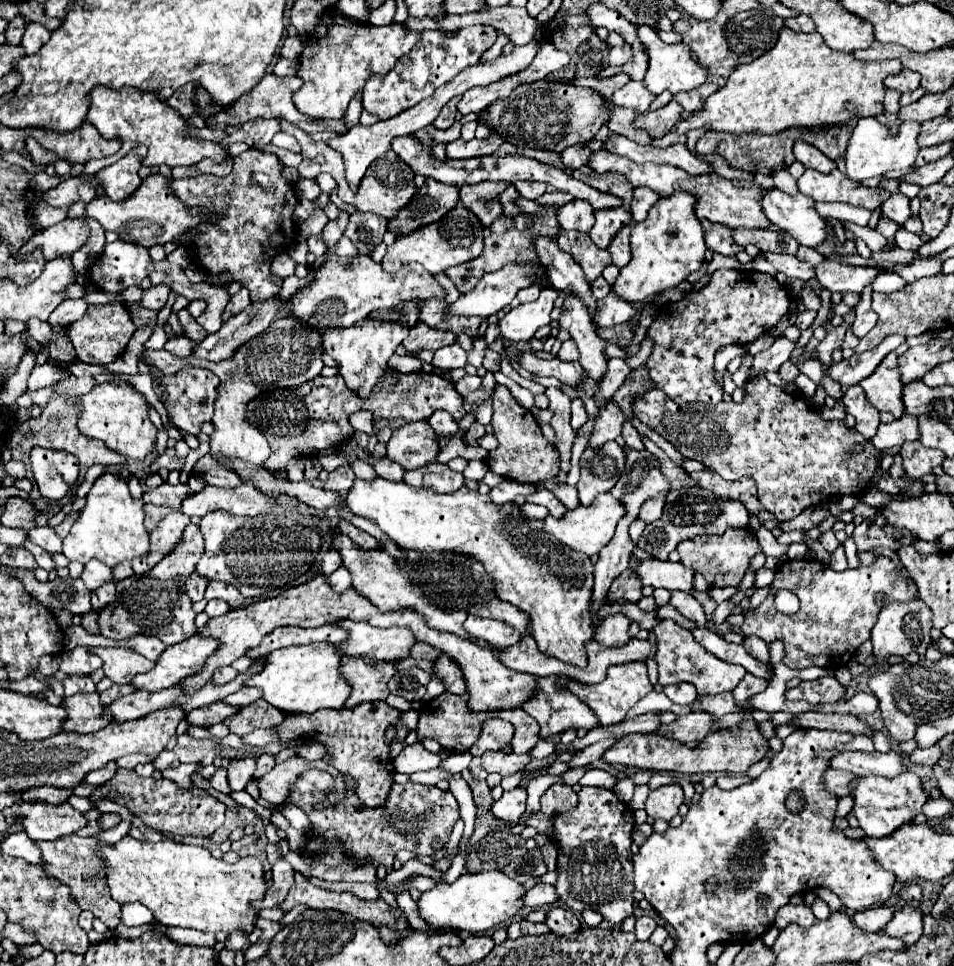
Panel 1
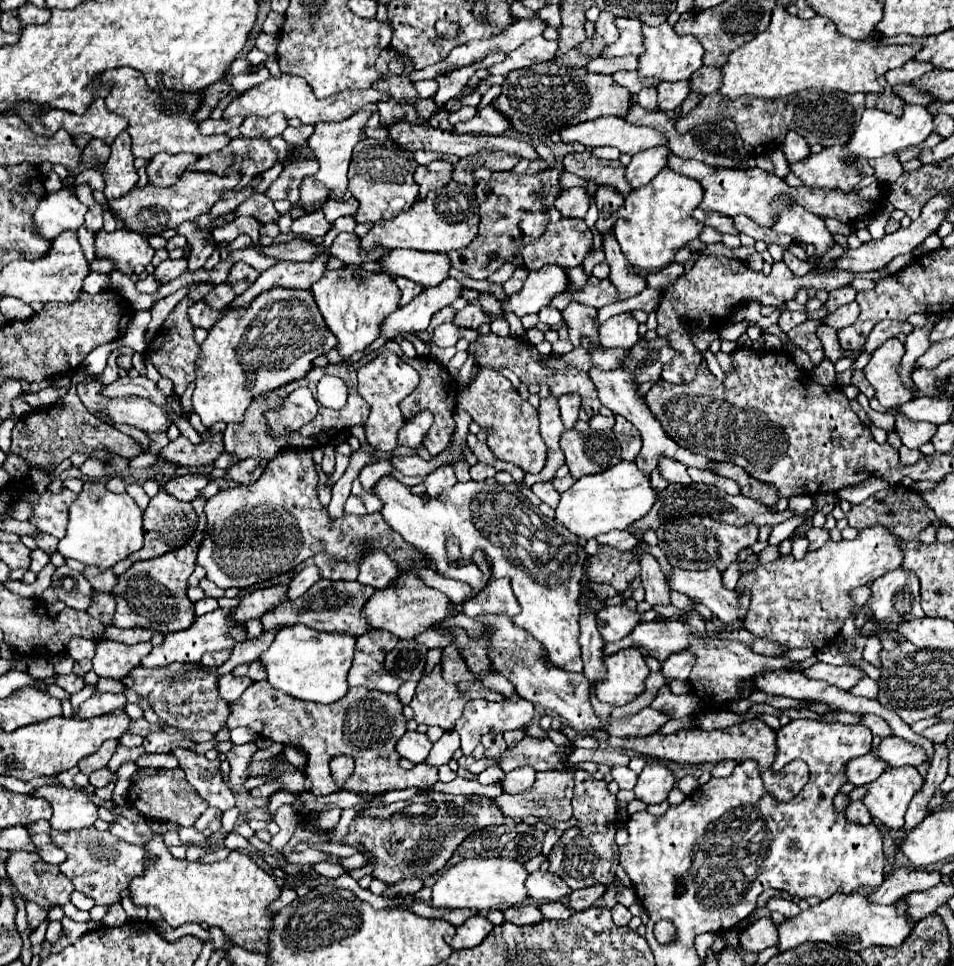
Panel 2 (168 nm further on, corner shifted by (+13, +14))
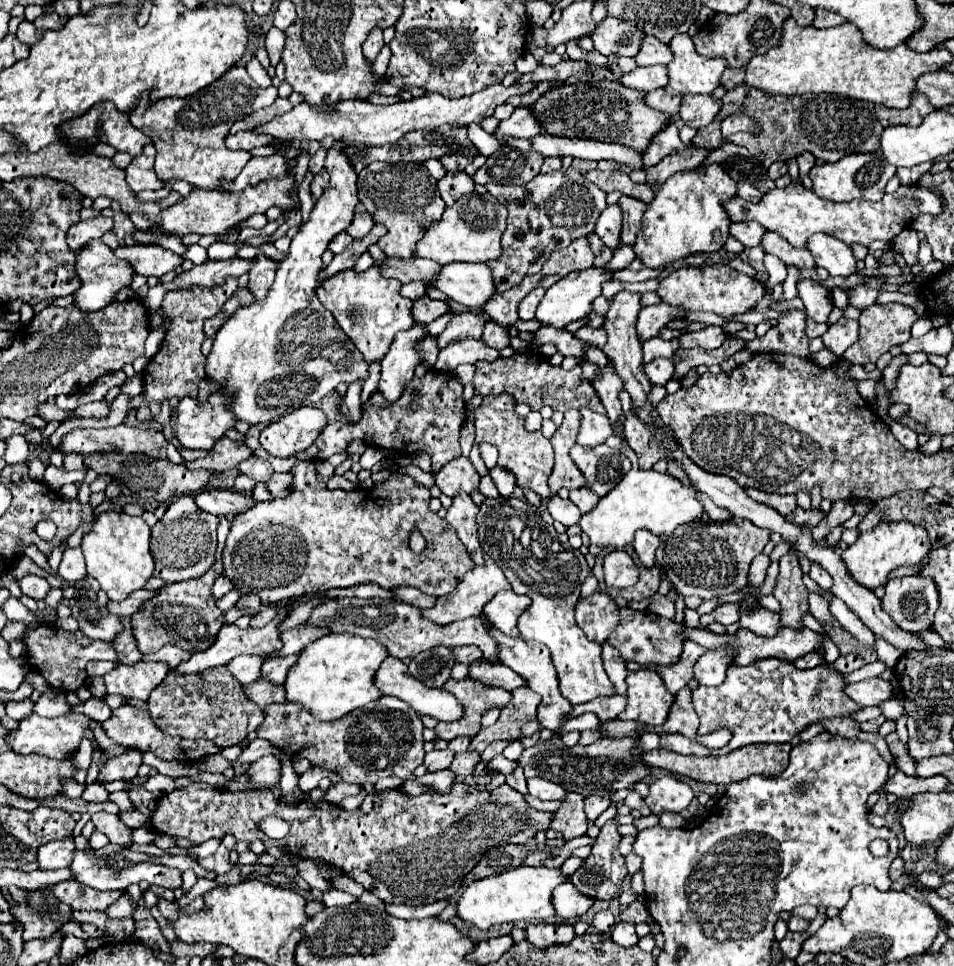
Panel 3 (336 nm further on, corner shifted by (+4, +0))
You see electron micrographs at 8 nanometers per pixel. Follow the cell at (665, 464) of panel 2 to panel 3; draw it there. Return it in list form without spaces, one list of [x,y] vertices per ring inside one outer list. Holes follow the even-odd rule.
[[[702,495],[702,505],[706,507],[706,515],[708,515],[712,521],[716,521],[716,523],[732,519],[732,513],[730,513],[728,509],[718,507],[718,505],[714,505],[714,503],[710,503],[710,499],[708,499],[706,495]]]

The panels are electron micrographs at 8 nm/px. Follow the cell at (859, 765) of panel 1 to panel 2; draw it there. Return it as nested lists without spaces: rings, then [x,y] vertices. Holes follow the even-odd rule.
[[[895,735],[885,737],[879,747],[871,751],[877,759],[885,761],[889,767],[901,767],[901,765],[913,765],[919,767],[925,761],[925,753],[917,749],[915,745],[909,745],[905,739],[899,739]]]

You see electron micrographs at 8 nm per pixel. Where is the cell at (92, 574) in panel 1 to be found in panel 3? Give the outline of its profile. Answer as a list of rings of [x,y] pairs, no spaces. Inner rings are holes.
[[[142,589],[142,591],[134,591],[134,595],[130,595],[128,599],[124,599],[122,603],[114,603],[110,601],[108,603],[108,611],[118,615],[118,617],[130,617],[138,611],[144,609],[144,601],[146,599],[152,599],[158,591],[148,591],[148,589]]]

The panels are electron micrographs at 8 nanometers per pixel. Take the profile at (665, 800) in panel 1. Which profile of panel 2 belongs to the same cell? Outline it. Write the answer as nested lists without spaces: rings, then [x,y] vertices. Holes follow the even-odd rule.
[[[647,763],[635,785],[635,799],[649,803],[661,803],[673,789],[675,777],[663,763]]]

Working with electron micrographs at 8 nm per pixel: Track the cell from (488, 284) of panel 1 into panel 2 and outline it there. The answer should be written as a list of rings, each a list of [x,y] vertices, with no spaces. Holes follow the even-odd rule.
[[[453,277],[445,279],[437,287],[427,287],[421,295],[417,295],[413,299],[413,303],[397,309],[395,313],[391,313],[385,319],[381,335],[387,339],[397,339],[397,337],[401,337],[401,331],[407,331],[407,333],[425,331],[431,315],[437,313],[439,309],[451,305],[455,299],[459,299],[463,289],[465,287]]]

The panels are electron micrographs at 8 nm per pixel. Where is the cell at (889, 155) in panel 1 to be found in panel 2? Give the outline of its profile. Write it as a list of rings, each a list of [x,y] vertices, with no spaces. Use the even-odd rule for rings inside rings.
[[[905,103],[901,117],[893,117],[891,113],[885,113],[879,109],[865,109],[857,129],[853,131],[853,135],[849,137],[849,141],[843,147],[847,149],[847,153],[851,153],[855,157],[865,157],[865,159],[883,157],[887,153],[895,153],[909,145],[921,143],[931,131],[933,131],[933,115],[921,105]]]

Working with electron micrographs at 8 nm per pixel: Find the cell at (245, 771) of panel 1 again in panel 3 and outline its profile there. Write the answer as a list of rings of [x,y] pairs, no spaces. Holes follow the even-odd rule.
[[[266,755],[250,765],[248,775],[256,787],[274,787],[280,781],[280,759]]]

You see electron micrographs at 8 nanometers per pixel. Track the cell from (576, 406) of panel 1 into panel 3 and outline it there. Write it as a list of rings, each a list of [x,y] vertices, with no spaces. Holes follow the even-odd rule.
[[[580,409],[582,413],[582,427],[578,431],[578,443],[580,445],[602,445],[612,435],[612,425],[606,415],[598,415],[590,409]]]

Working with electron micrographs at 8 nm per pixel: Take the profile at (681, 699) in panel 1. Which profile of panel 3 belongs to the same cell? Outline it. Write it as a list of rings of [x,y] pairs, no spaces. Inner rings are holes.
[[[714,649],[706,651],[698,663],[694,665],[694,679],[698,679],[700,685],[722,685],[726,679],[726,671],[734,661],[732,649]]]

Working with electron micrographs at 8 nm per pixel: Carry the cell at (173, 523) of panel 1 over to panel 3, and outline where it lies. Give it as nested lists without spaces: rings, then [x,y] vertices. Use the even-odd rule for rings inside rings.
[[[182,495],[176,499],[164,513],[164,517],[152,527],[152,539],[150,539],[150,551],[156,563],[156,577],[162,577],[166,583],[178,583],[178,581],[188,581],[202,577],[216,559],[216,527],[218,527],[218,517],[216,515],[206,515],[194,501],[194,495]]]

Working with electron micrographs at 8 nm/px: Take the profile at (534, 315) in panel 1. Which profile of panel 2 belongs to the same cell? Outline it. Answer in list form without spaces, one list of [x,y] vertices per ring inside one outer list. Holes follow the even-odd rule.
[[[545,265],[539,271],[531,271],[523,289],[507,295],[503,301],[499,301],[501,309],[513,311],[517,317],[523,317],[527,313],[539,313],[541,307],[549,305],[549,299],[557,293],[563,293],[567,289],[567,275],[563,267],[557,265]]]

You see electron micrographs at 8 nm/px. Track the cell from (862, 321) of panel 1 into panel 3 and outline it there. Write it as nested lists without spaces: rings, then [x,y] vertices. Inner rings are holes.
[[[840,319],[838,323],[830,325],[828,331],[822,335],[822,341],[826,349],[830,349],[836,357],[842,357],[842,353],[858,339],[858,323],[852,319]]]

